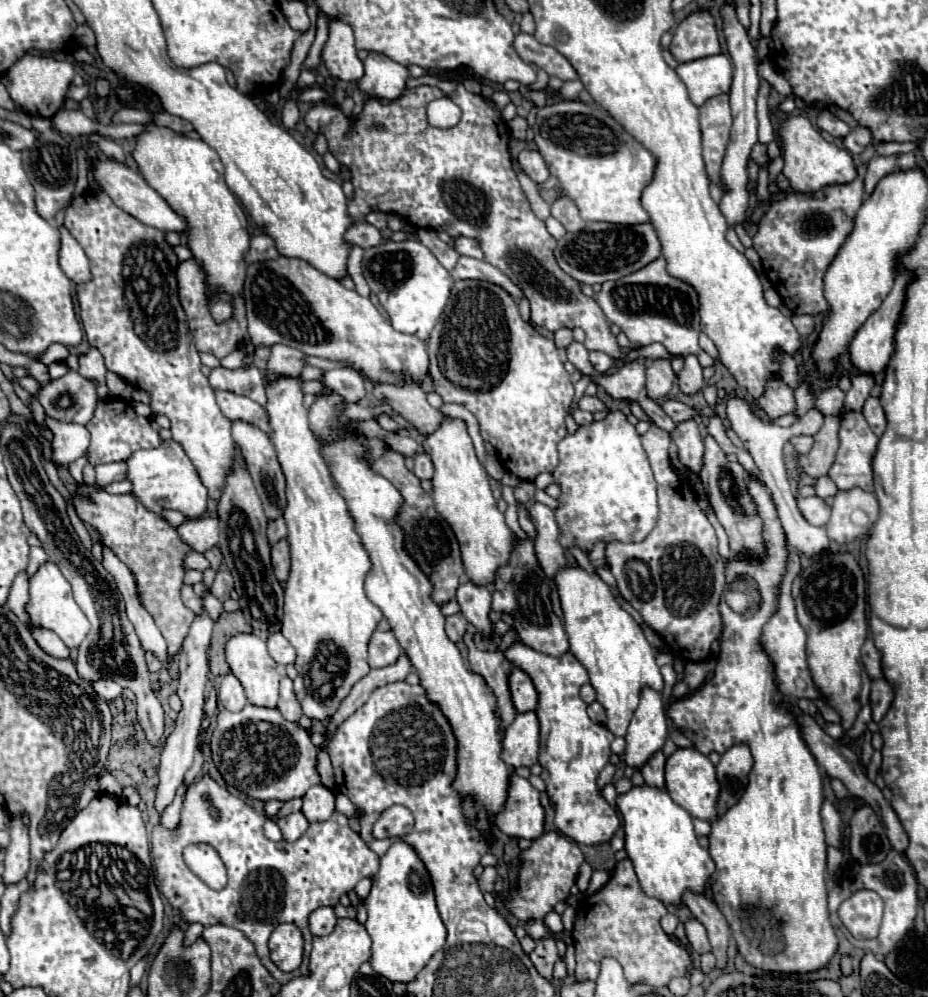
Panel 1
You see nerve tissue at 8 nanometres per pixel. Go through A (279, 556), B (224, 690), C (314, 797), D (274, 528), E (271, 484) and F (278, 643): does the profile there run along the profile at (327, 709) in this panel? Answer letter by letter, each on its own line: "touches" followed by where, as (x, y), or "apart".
A: touches (290, 560)
B: apart
C: apart
D: touches (286, 526)
E: touches (282, 472)
F: touches (290, 644)

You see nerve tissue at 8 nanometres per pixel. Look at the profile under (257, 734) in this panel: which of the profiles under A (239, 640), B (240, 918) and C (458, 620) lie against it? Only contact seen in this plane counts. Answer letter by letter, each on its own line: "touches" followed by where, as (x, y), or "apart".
A: touches (261, 706)
B: touches (237, 792)
C: apart

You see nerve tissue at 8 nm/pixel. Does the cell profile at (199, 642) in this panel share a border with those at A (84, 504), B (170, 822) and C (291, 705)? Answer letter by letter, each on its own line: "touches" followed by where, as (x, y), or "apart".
A: touches (188, 631)
B: touches (172, 800)
C: apart

